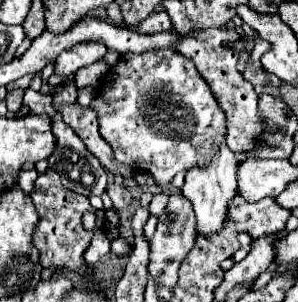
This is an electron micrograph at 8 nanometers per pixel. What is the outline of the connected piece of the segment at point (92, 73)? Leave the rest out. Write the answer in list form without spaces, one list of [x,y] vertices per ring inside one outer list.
[[[104,60],[100,62],[94,62],[92,66],[84,66],[80,68],[74,78],[76,78],[76,86],[82,88],[82,86],[98,86],[104,78],[104,74],[108,72],[108,64]]]

